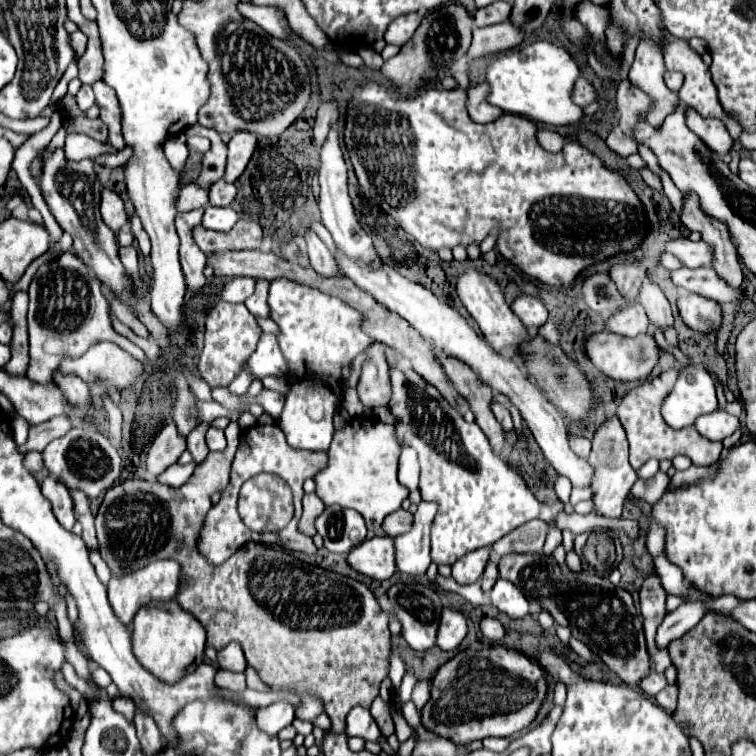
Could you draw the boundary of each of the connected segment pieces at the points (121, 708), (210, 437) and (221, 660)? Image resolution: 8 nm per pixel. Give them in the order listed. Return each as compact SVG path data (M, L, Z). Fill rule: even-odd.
M118 696L118 698L114 700L114 706L116 706L116 708L118 708L118 712L122 712L128 720L132 720L132 718L134 718L136 706L132 704L132 700L128 700L128 698L124 698L124 696Z
M208 428L208 432L206 432L206 444L208 444L208 448L210 448L210 450L224 450L224 448L226 448L224 430Z
M230 642L226 648L218 652L218 666L222 670L230 672L244 672L246 670L246 658L242 648L236 642Z

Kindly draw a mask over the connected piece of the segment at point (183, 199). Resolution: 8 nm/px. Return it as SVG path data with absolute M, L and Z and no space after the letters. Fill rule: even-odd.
M190 182L178 190L176 196L176 212L188 212L208 204L208 192L198 188L196 182Z

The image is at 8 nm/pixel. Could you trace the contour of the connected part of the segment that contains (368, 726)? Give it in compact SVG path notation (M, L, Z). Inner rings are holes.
M354 708L348 718L346 718L346 734L348 736L358 736L368 742L380 742L382 732L374 718L370 716L368 708Z

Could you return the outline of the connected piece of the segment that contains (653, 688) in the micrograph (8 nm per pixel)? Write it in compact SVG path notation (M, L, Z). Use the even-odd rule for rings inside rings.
M648 676L648 678L642 680L642 684L640 684L640 688L644 690L644 694L648 694L648 696L656 696L664 686L666 686L664 676Z

